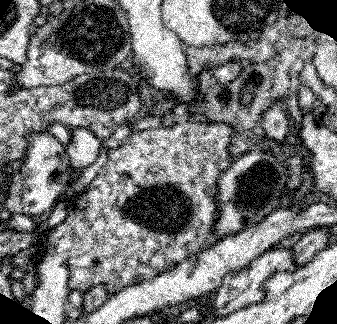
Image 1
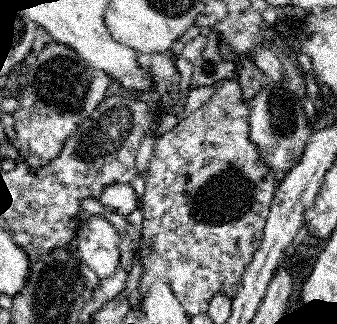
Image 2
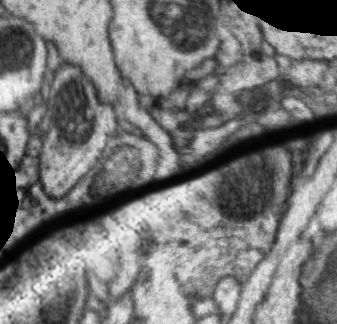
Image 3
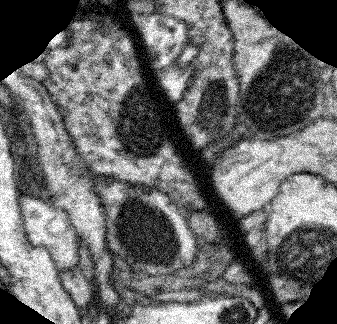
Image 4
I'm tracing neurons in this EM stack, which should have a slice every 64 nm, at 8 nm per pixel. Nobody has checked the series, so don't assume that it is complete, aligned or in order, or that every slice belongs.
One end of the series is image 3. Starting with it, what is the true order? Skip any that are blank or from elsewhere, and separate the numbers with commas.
3, 2, 1, 4

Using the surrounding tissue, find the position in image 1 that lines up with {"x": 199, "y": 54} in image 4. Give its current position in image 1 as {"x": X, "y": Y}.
{"x": 54, "y": 115}

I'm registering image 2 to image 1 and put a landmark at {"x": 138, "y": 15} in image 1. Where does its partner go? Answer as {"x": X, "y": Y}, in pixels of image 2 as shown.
{"x": 88, "y": 51}

